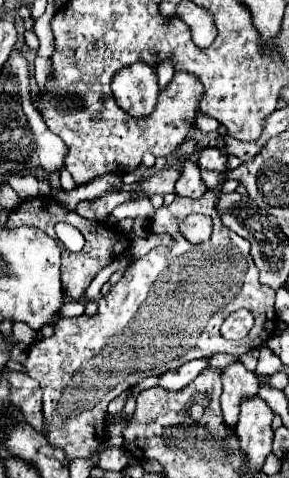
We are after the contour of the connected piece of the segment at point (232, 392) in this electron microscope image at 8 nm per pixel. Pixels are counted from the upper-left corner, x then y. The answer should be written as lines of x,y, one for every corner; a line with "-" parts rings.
234,363
222,373
224,391
222,391
222,415
228,429
234,429
240,403
244,399
258,395
258,379
252,371
248,371
242,363

